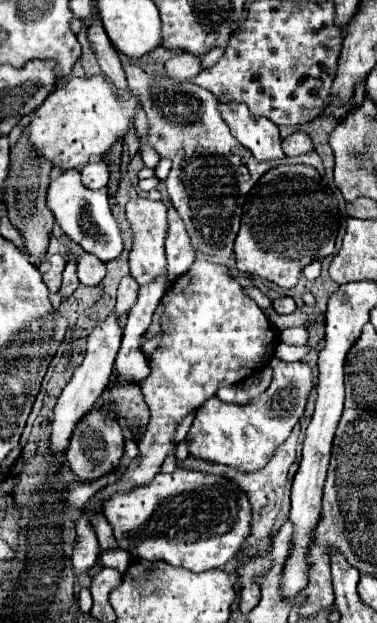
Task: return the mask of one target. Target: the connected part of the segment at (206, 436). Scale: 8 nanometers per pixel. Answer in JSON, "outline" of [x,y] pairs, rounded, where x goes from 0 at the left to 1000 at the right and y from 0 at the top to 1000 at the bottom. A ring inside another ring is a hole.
{"outline":[[[721,576],[716,589],[727,592],[716,624],[663,650],[605,650],[578,637],[562,637],[546,650],[536,650],[536,657],[520,660],[509,689],[499,692],[504,730],[568,743],[621,746],[637,756],[674,756],[716,737],[716,727],[727,727],[727,721],[769,698],[775,685],[801,669],[812,644],[833,624],[828,592],[812,579],[753,583]]]}

